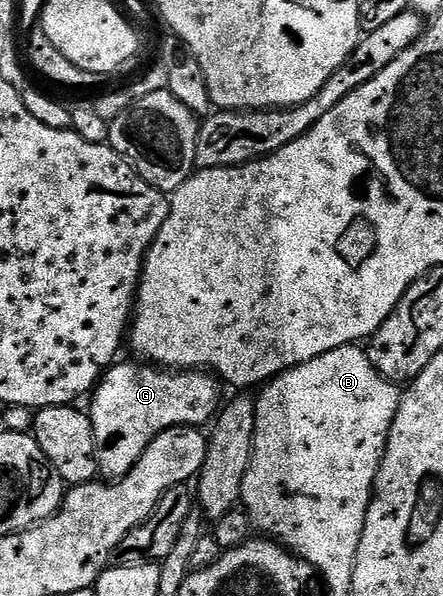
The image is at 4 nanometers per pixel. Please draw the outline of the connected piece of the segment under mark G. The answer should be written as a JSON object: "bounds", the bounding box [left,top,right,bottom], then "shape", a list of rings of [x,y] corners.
{"bounds":[90,360,222,483],"shape":[[[139,360],[123,361],[113,364],[100,378],[99,385],[90,397],[96,462],[100,468],[99,476],[108,483],[121,481],[162,431],[179,425],[207,426],[222,408],[221,382],[211,372],[175,370]]]}

